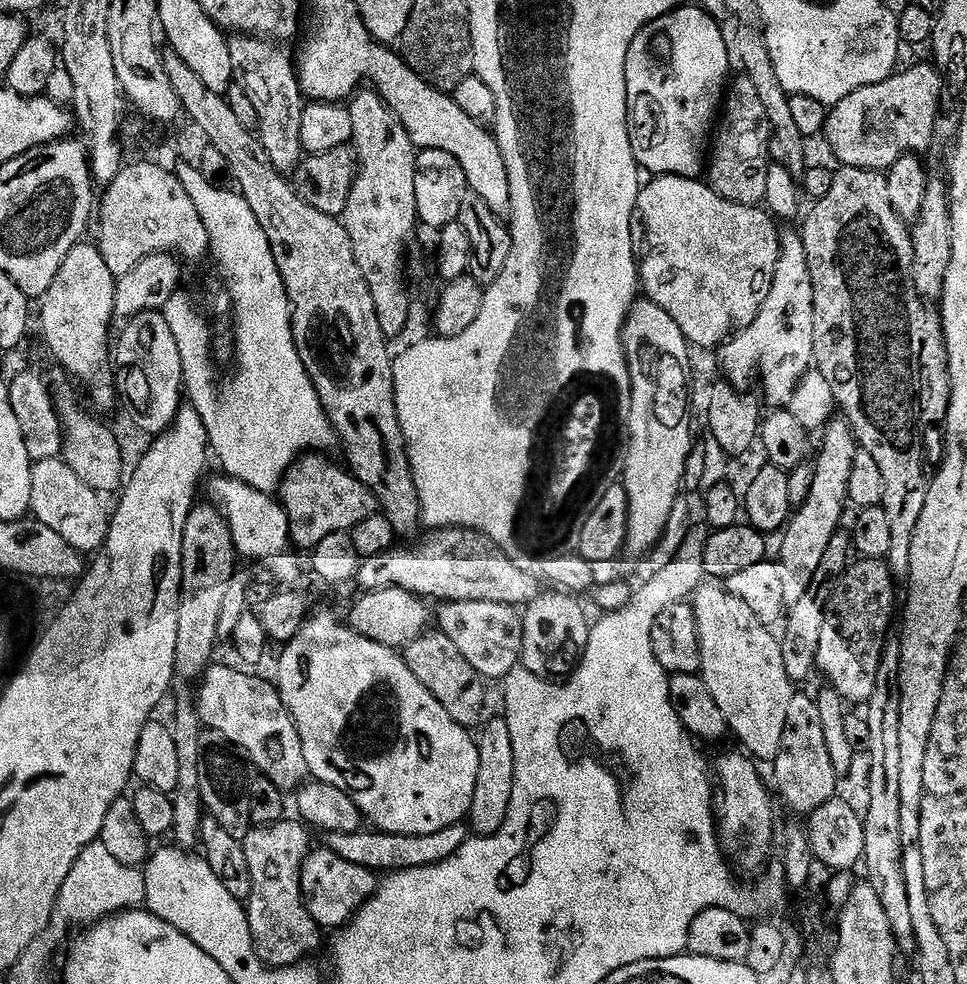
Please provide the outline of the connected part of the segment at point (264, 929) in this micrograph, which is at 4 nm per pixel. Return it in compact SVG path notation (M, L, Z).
M283 818L264 827L253 826L242 841L252 883L252 893L246 901L248 925L256 952L269 968L291 968L307 961L308 955L320 948L322 929L304 905L300 889L300 871L310 851L307 831L299 819Z

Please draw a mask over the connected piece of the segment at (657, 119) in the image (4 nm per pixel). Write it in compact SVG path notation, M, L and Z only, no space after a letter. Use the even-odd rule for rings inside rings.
M681 6L673 12L666 13L662 18L650 22L647 28L643 28L634 38L630 50L626 54L626 94L628 95L628 133L630 134L630 146L636 159L645 173L653 177L658 176L691 176L699 177L706 168L706 153L710 148L710 137L714 132L714 125L718 120L718 113L722 108L722 97L726 92L726 85L729 83L728 76L728 56L730 60L730 44L726 39L726 32L720 29L721 21L712 17L708 11L704 11L700 6L687 8Z

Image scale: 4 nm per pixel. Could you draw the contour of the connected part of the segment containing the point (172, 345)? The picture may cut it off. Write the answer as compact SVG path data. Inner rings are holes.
M163 311L138 314L121 328L120 337L114 340L116 390L122 404L132 411L133 422L155 438L171 426L182 407L182 354L178 354L178 342L174 342Z

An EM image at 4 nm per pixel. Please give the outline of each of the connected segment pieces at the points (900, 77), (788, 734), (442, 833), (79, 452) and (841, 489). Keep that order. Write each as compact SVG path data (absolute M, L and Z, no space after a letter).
M931 63L916 64L913 68L897 70L891 76L874 86L862 86L854 94L842 96L837 104L831 105L827 113L826 135L832 152L846 168L887 169L900 156L924 154L928 148L928 139L936 132L936 115L940 112L940 92L942 81L940 73Z
M793 695L788 713L786 730L782 730L782 746L774 761L772 776L776 779L775 791L778 800L802 818L808 818L824 802L837 795L838 777L834 762L830 762L830 750L826 750L826 730L822 730L822 710L818 710L815 699L810 695Z
M459 823L446 826L446 830L438 830L438 834L422 834L421 836L390 834L379 830L330 832L326 836L326 846L340 858L346 858L346 862L354 862L354 866L369 868L377 874L391 874L442 862L450 858L450 854L457 852L469 838L469 829L463 823Z
M57 391L54 399L56 413L60 415L60 427L64 429L62 459L68 463L70 470L74 470L74 474L78 474L78 478L82 478L82 482L86 482L86 486L101 494L109 494L108 492L112 491L115 493L126 476L124 452L120 449L115 434L102 421L95 420L88 412L83 412L75 404L74 393Z
M844 418L829 420L822 429L822 435L824 441L818 444L816 460L814 456L814 486L810 486L810 494L806 502L791 513L782 532L784 541L780 544L778 562L782 566L782 583L789 606L798 602L798 598L806 594L810 582L814 582L818 562L822 562L822 554L826 554L826 546L830 546L830 542L841 527L840 519L843 518L844 508L846 509L848 504L850 466L854 466L854 454L858 447L856 436L852 432L851 424Z

